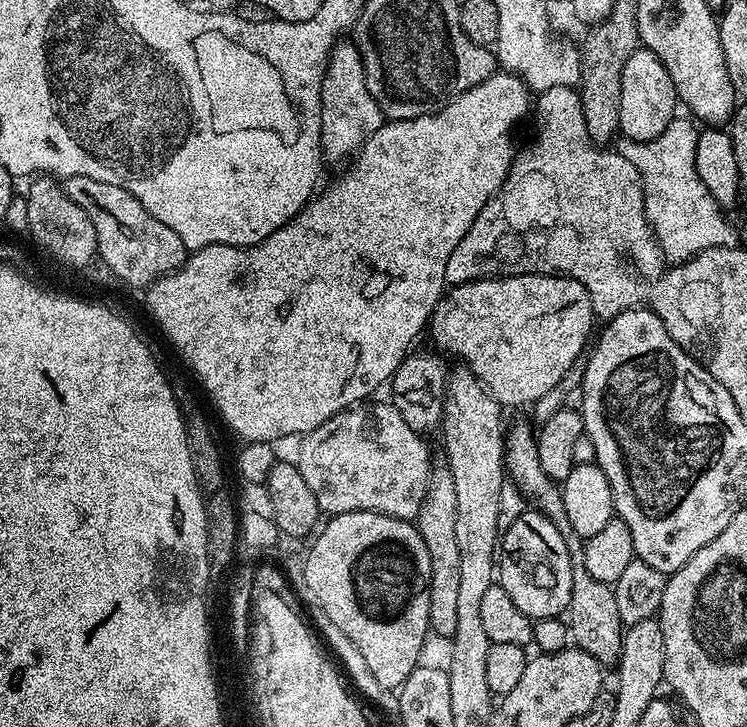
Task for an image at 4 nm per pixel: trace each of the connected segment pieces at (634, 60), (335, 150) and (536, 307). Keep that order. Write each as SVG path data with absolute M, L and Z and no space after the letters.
M640 46L630 54L622 70L622 102L619 131L631 140L658 138L677 115L678 99L675 84L662 62L649 48Z
M337 42L328 53L324 77L320 83L320 147L332 160L351 157L359 152L364 141L380 128L382 113L376 99L366 90L366 74L355 43Z
M509 274L473 279L469 284L458 285L453 292L451 289L432 313L430 333L436 339L435 347L441 353L453 352L461 356L464 359L461 361L501 406L532 404L542 399L559 386L560 379L571 370L580 351L589 347L588 335L594 323L591 294L582 282L566 276Z

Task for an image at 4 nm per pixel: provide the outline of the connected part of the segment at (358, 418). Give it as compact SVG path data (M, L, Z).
M390 402L384 404L376 404L373 407L371 404L352 405L351 408L344 409L338 414L331 416L320 427L312 428L311 431L305 433L299 440L301 440L298 450L298 458L295 457L294 463L302 474L302 478L306 481L306 486L310 487L314 496L318 499L318 506L321 513L333 516L346 513L348 511L355 511L357 508L363 507L363 502L392 502L400 501L402 505L408 506L407 515L414 518L420 510L420 504L424 500L425 488L429 482L429 474L432 469L432 461L430 462L430 454L427 446L424 444L425 440L419 433L411 430L407 425L406 420L402 418L397 408Z

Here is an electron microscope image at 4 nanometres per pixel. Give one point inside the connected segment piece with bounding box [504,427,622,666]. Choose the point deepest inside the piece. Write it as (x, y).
(592, 617)

